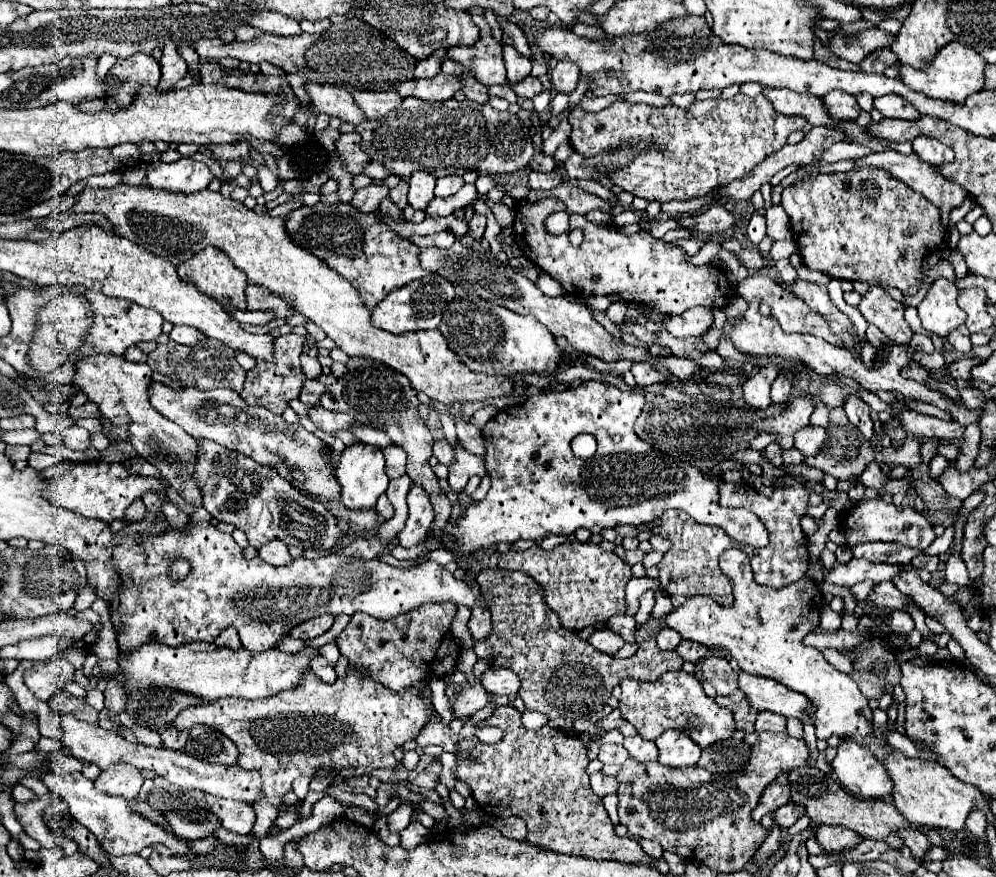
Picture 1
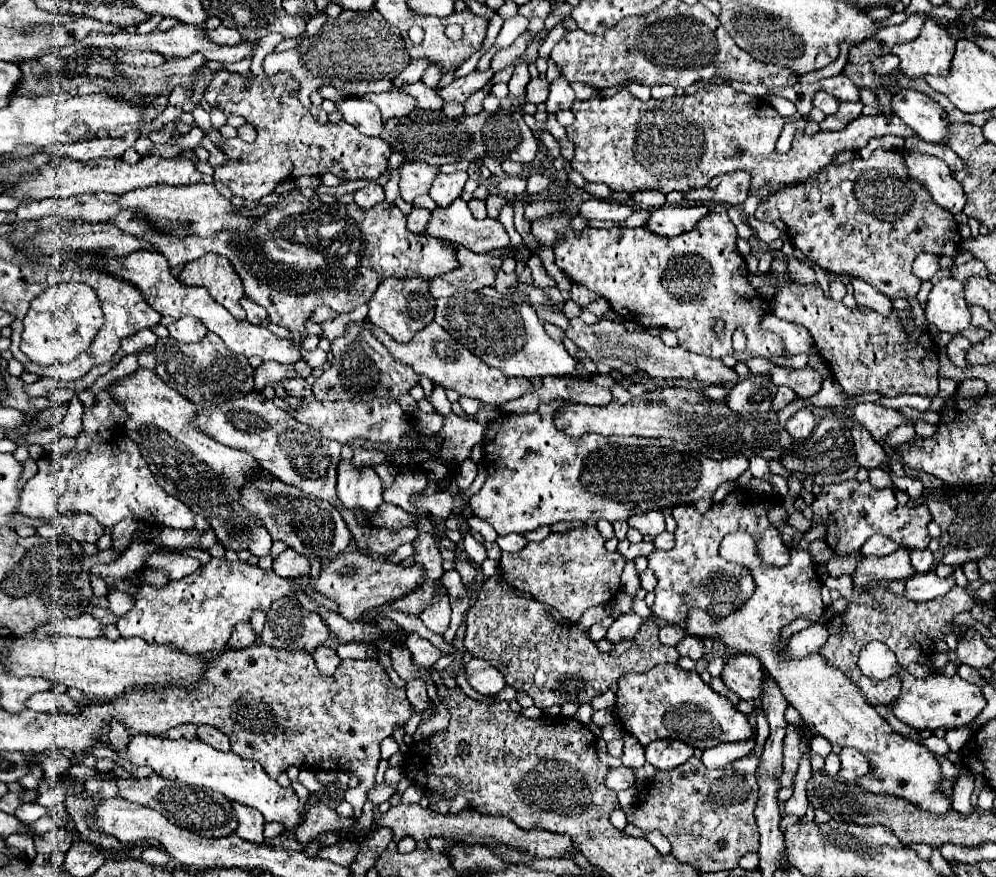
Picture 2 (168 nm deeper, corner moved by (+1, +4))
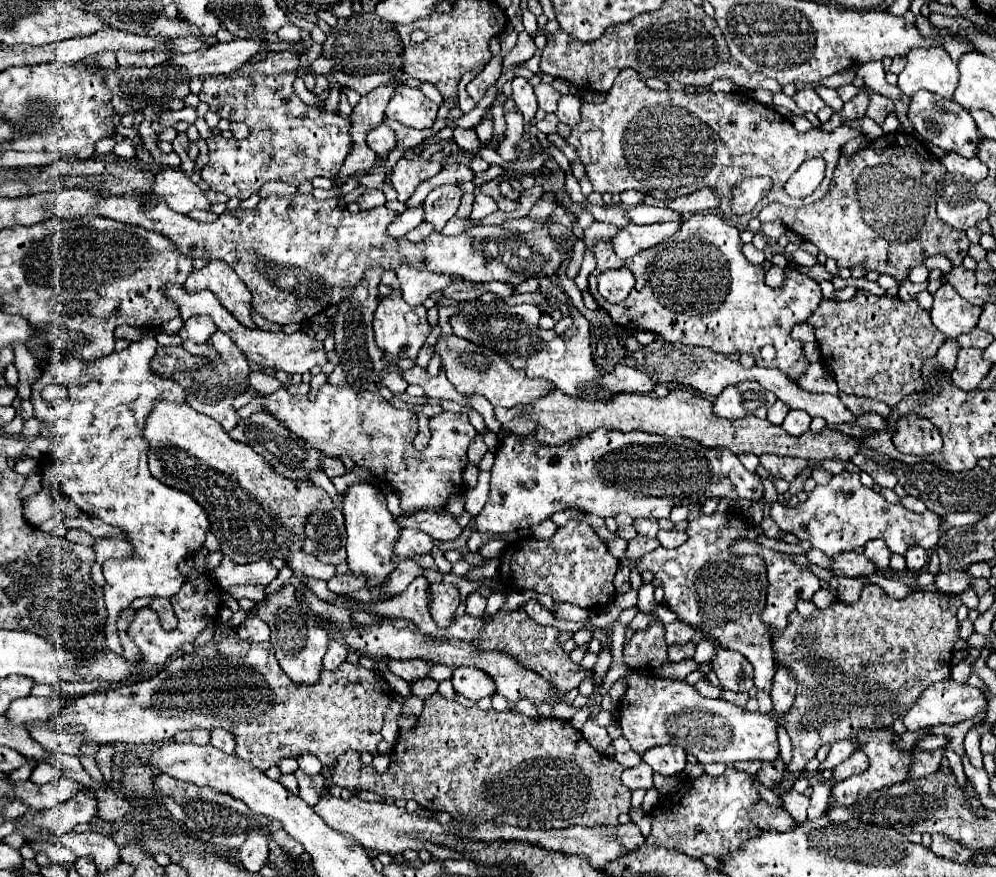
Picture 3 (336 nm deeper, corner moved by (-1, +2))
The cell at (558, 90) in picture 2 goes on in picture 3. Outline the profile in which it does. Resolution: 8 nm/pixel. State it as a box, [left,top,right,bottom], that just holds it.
[555,95,581,127]

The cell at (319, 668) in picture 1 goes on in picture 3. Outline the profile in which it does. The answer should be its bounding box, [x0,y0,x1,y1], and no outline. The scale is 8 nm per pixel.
[323,641,347,669]

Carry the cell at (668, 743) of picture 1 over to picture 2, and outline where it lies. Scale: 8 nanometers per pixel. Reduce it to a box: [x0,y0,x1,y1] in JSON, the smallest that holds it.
[645,739,693,771]

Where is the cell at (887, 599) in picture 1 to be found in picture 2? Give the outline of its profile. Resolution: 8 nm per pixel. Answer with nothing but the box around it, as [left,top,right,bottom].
[905,571,955,601]

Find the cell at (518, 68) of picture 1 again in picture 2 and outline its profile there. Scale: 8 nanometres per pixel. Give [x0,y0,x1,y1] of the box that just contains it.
[509,63,529,107]

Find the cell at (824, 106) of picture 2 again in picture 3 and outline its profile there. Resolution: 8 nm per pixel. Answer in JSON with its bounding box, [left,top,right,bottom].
[793,89,825,113]

